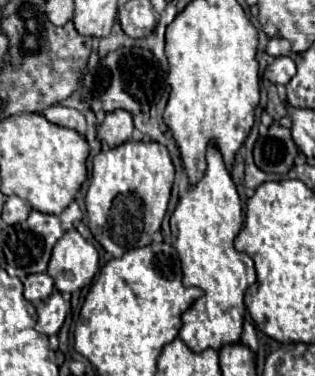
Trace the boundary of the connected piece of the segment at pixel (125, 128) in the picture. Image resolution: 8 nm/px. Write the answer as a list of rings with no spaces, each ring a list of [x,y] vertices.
[[[117,109],[113,113],[107,113],[103,123],[97,129],[97,137],[107,143],[109,147],[117,147],[131,139],[133,133],[133,119],[131,113],[125,109]]]

